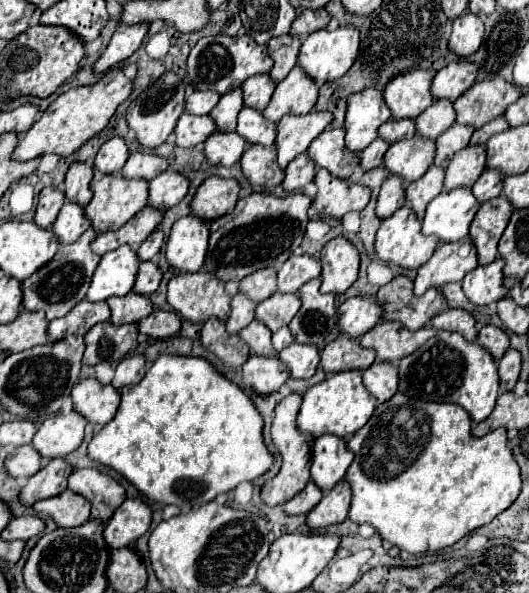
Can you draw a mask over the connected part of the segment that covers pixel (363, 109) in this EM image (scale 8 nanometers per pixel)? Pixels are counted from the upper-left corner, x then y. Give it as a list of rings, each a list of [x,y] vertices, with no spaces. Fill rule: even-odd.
[[[381,86],[353,94],[347,102],[345,116],[347,150],[363,152],[377,138],[377,128],[389,118],[391,112],[385,106]]]

